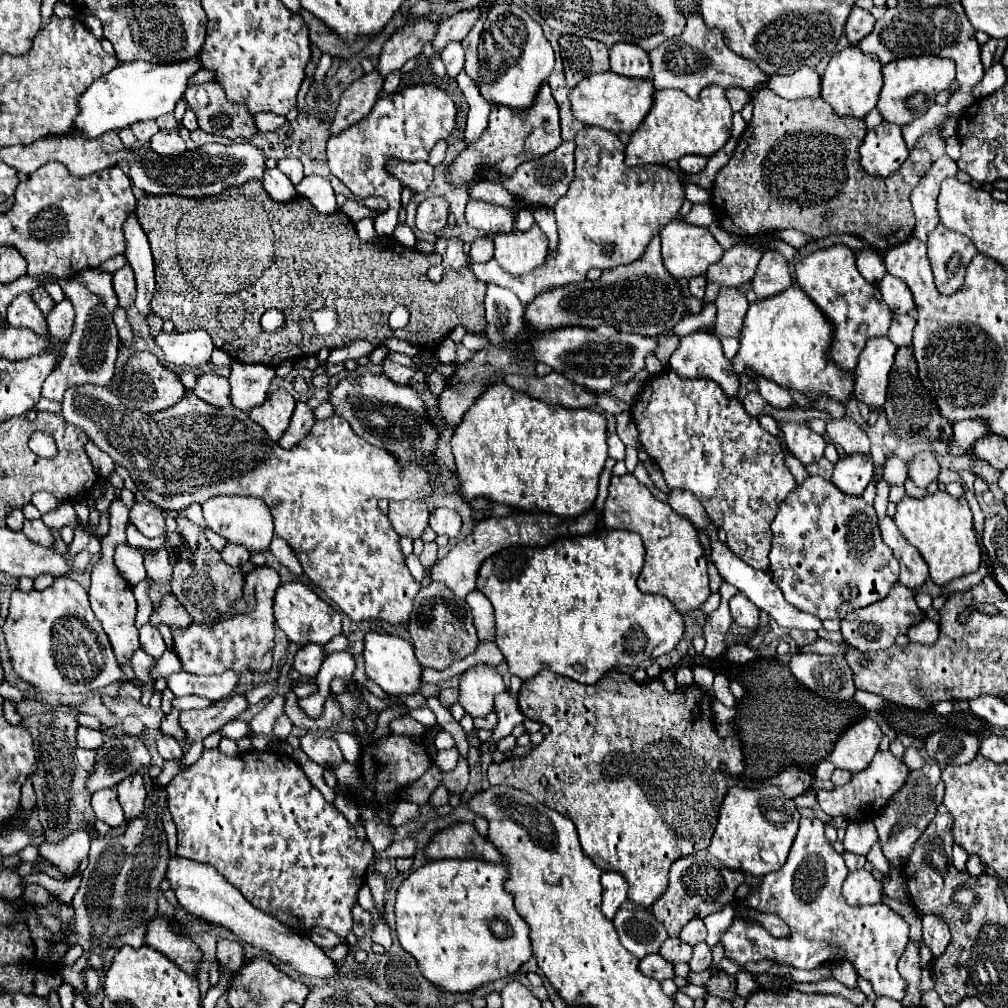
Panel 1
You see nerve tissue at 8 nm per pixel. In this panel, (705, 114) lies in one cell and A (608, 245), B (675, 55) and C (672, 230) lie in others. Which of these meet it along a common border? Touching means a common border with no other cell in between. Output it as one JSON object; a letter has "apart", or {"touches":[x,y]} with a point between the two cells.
{"A":{"touches":[640,165]},"B":{"touches":[689,95]},"C":"apart"}

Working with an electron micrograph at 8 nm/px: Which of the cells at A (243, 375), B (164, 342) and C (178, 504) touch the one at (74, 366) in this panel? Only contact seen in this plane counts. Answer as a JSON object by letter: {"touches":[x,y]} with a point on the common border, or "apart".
{"A":"apart","B":"apart","C":{"touches":[83,383]}}

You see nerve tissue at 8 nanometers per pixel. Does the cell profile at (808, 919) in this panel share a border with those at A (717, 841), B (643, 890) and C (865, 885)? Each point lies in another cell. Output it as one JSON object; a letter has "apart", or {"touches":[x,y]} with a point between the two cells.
{"A":{"touches":[788,852]},"B":"apart","C":{"touches":[853,905]}}

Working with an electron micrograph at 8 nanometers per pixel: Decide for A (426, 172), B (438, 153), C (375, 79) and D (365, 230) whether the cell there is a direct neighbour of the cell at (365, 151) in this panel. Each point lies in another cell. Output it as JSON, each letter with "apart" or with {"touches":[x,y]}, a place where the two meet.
{"A":{"touches":[400,162]},"B":{"touches":[434,145]},"C":{"touches":[358,120]},"D":{"touches":[374,228]}}

